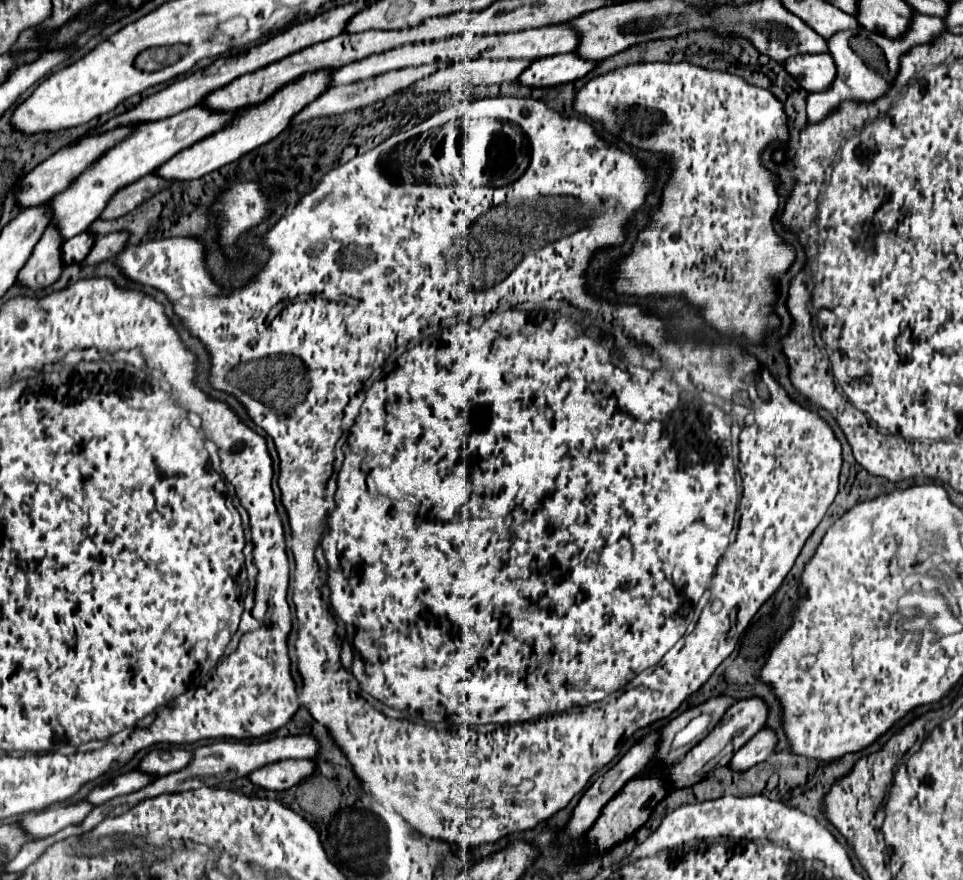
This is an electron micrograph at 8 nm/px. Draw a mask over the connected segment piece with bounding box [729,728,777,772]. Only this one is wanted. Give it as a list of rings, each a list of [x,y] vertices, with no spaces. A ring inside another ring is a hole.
[[[769,728],[759,730],[743,748],[739,748],[733,754],[733,758],[729,762],[729,768],[733,772],[745,772],[745,770],[749,770],[757,762],[763,762],[767,756],[771,756],[775,744],[777,744],[777,738],[775,738],[775,734]]]

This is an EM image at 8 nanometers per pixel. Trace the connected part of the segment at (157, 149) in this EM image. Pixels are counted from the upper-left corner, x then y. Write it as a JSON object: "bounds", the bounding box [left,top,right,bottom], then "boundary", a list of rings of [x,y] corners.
{"bounds":[47,106,237,240],"boundary":[[[193,106],[185,112],[179,112],[171,118],[163,118],[157,122],[147,122],[135,128],[131,136],[125,140],[119,140],[111,150],[107,150],[99,160],[95,160],[85,172],[81,172],[67,190],[55,194],[47,204],[51,208],[51,220],[49,226],[57,226],[59,232],[63,232],[63,240],[69,240],[89,228],[91,222],[99,218],[103,208],[107,206],[109,198],[121,190],[123,186],[155,172],[163,162],[173,158],[183,148],[189,148],[191,144],[199,142],[201,138],[217,132],[221,126],[229,124],[235,118],[237,112],[211,112],[203,106]]]}

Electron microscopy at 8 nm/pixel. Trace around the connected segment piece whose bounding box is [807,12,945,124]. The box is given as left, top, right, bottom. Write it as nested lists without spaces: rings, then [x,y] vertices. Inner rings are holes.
[[[915,12],[915,20],[911,20],[911,32],[907,36],[899,36],[899,40],[891,40],[889,36],[879,36],[877,32],[867,32],[865,28],[855,28],[855,30],[843,30],[831,36],[827,40],[827,48],[831,58],[835,60],[837,74],[827,88],[827,92],[817,92],[817,94],[807,94],[807,118],[817,124],[821,122],[829,112],[839,108],[843,100],[857,100],[857,102],[871,102],[883,92],[887,92],[899,72],[899,58],[901,54],[909,52],[917,44],[931,44],[935,40],[937,32],[943,32],[943,20],[935,16],[923,16]]]

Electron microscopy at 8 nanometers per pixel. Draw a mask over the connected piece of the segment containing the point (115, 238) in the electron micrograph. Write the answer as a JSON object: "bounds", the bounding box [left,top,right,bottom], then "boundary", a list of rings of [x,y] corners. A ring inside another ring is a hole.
{"bounds":[81,232,129,266],"boundary":[[[113,232],[107,234],[99,240],[95,240],[91,252],[87,254],[87,258],[81,262],[81,266],[89,266],[89,264],[99,264],[103,260],[109,260],[113,256],[117,256],[125,246],[127,246],[129,234],[127,232]]]}

